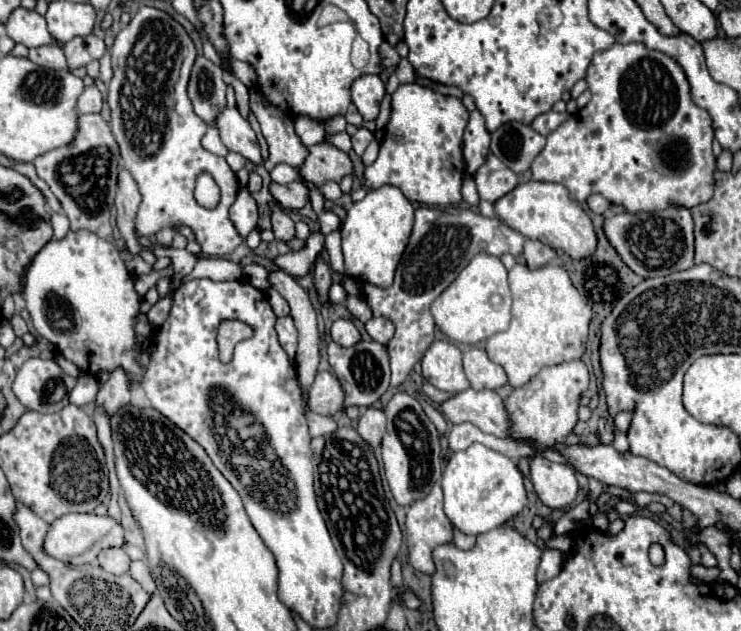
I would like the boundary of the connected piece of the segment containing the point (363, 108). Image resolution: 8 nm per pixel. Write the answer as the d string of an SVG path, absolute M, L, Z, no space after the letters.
M365 74L357 78L351 86L351 100L357 106L363 120L375 120L379 114L379 104L385 96L385 84L379 76Z

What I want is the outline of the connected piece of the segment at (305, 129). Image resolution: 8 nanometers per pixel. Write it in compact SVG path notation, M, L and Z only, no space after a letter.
M295 118L295 132L299 134L299 138L307 144L307 146L313 146L317 142L321 142L325 138L325 128L321 122L317 120L311 120L311 118Z

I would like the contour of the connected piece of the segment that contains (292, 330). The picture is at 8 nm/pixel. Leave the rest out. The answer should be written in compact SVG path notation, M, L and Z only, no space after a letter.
M283 316L277 318L275 330L279 334L279 344L283 346L283 350L289 354L291 360L295 360L295 352L297 352L297 328L293 324L291 316Z

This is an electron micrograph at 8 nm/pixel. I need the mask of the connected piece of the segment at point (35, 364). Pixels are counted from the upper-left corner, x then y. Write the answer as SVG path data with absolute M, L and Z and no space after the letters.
M31 358L27 360L21 370L17 372L17 378L13 382L13 394L19 398L19 402L35 412L57 412L63 406L67 406L67 394L69 394L69 386L65 396L59 402L47 402L45 398L45 390L47 390L47 382L49 378L67 378L63 376L61 368L53 362L53 360L43 360L43 358Z

